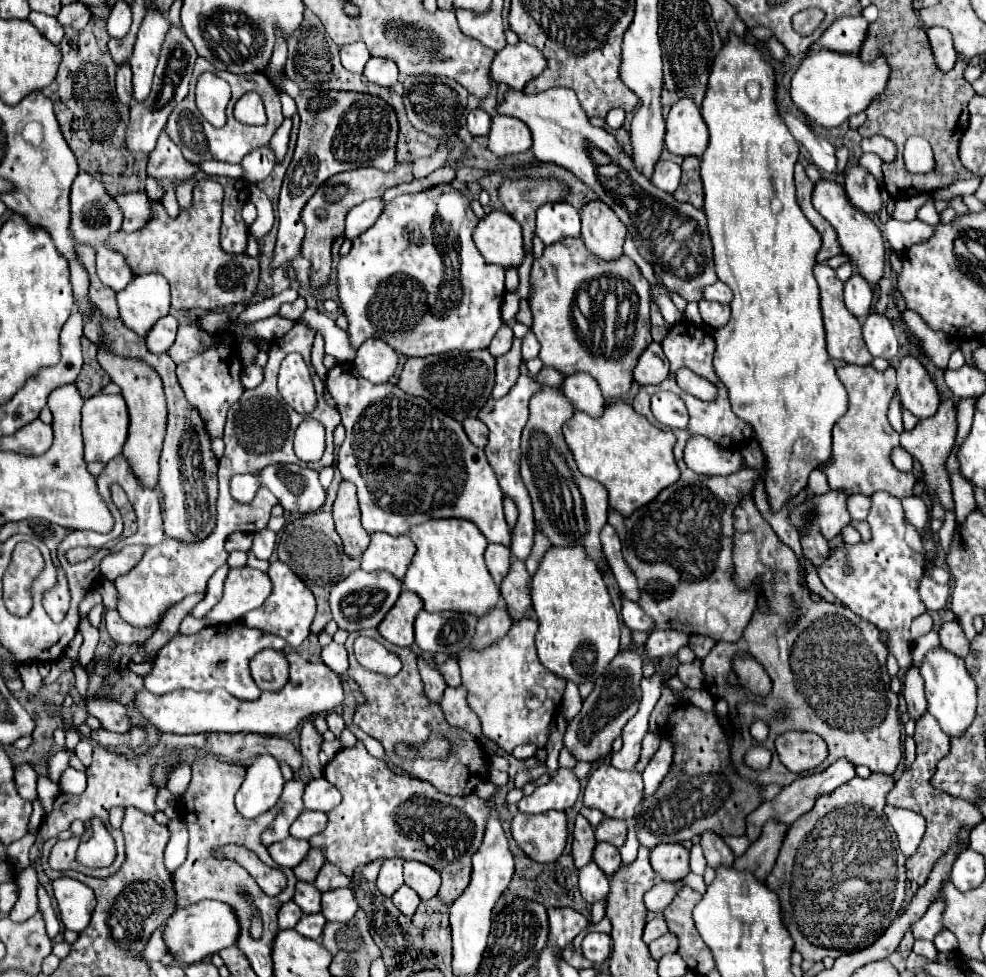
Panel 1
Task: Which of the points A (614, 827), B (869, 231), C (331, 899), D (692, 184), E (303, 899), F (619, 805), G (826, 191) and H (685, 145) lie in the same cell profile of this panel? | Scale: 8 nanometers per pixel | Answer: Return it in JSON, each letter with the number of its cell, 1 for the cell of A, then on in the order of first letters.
{"A":1,"B":2,"C":3,"D":4,"E":5,"F":6,"G":2,"H":7}

